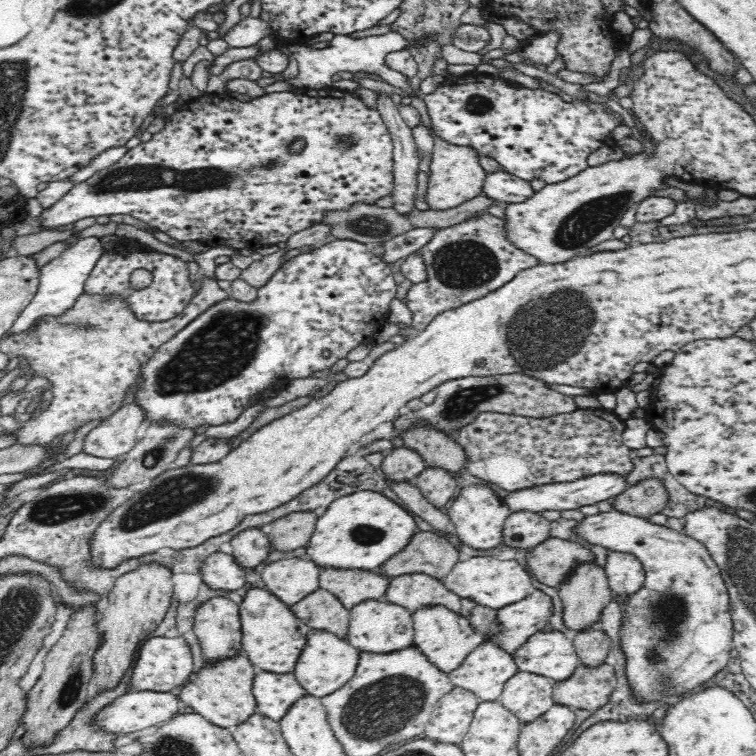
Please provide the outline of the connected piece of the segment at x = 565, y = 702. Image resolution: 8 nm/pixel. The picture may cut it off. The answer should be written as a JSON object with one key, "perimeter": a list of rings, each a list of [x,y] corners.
{"perimeter":[[[604,662],[602,666],[580,663],[568,680],[555,682],[553,701],[562,706],[596,712],[610,700],[614,688],[616,675],[608,663]]]}

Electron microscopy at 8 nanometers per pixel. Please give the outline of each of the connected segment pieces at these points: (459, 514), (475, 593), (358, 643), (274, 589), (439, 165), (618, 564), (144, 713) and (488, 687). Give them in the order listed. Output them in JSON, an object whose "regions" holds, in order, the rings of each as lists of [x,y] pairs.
{"regions":[[[[472,484],[458,487],[458,497],[452,506],[444,508],[445,513],[451,518],[454,530],[461,542],[474,550],[492,550],[503,542],[503,528],[505,520],[510,516],[511,510],[506,503],[492,489],[486,486]]],[[[474,556],[468,560],[459,560],[442,582],[448,590],[461,598],[468,598],[491,609],[499,609],[530,596],[535,589],[532,585],[533,579],[514,559],[499,560],[492,556]]],[[[367,600],[350,608],[347,641],[361,653],[388,654],[413,646],[414,621],[411,612],[386,600]]],[[[283,555],[264,567],[262,580],[268,591],[292,606],[318,590],[320,572],[319,566],[306,556]]],[[[438,135],[434,139],[429,183],[425,194],[429,209],[448,210],[482,194],[487,172],[480,166],[480,154],[470,146],[446,143]]],[[[610,551],[603,570],[609,582],[609,587],[618,595],[634,594],[640,586],[644,586],[644,567],[631,554]]],[[[135,690],[115,699],[110,705],[98,712],[96,716],[92,716],[90,721],[106,730],[106,732],[126,735],[168,722],[174,714],[178,714],[178,710],[180,710],[178,706],[180,706],[180,698],[178,698],[178,695],[170,693],[170,691]]],[[[494,642],[479,644],[449,673],[452,684],[473,692],[481,701],[498,701],[504,684],[519,671],[514,654]]]]}

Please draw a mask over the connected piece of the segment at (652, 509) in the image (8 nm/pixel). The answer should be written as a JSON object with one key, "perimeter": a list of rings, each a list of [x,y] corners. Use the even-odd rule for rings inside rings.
{"perimeter":[[[646,478],[634,486],[627,486],[624,492],[614,497],[616,511],[648,519],[666,508],[670,494],[657,478]]]}

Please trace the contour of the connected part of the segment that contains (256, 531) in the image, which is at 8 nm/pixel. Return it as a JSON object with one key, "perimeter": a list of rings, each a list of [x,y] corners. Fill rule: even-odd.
{"perimeter":[[[246,528],[231,540],[232,555],[244,570],[252,570],[262,564],[273,549],[270,539],[260,528]]]}

